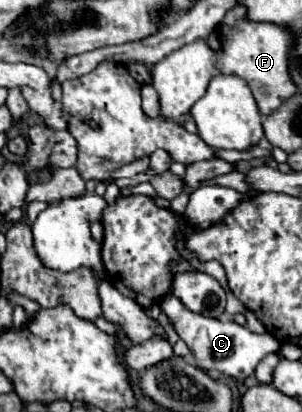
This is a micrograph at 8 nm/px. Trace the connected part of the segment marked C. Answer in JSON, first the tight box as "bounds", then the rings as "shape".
{"bounds":[161,295,279,379],"shape":[[[167,295],[161,301],[161,309],[171,319],[177,335],[193,351],[197,365],[205,371],[221,371],[233,379],[247,379],[265,355],[279,351],[279,341],[271,333],[257,335],[251,333],[247,327],[237,325],[235,321],[219,321],[219,319],[197,315],[193,311],[187,311],[183,303],[179,303],[179,299],[175,299],[173,295]]]}

